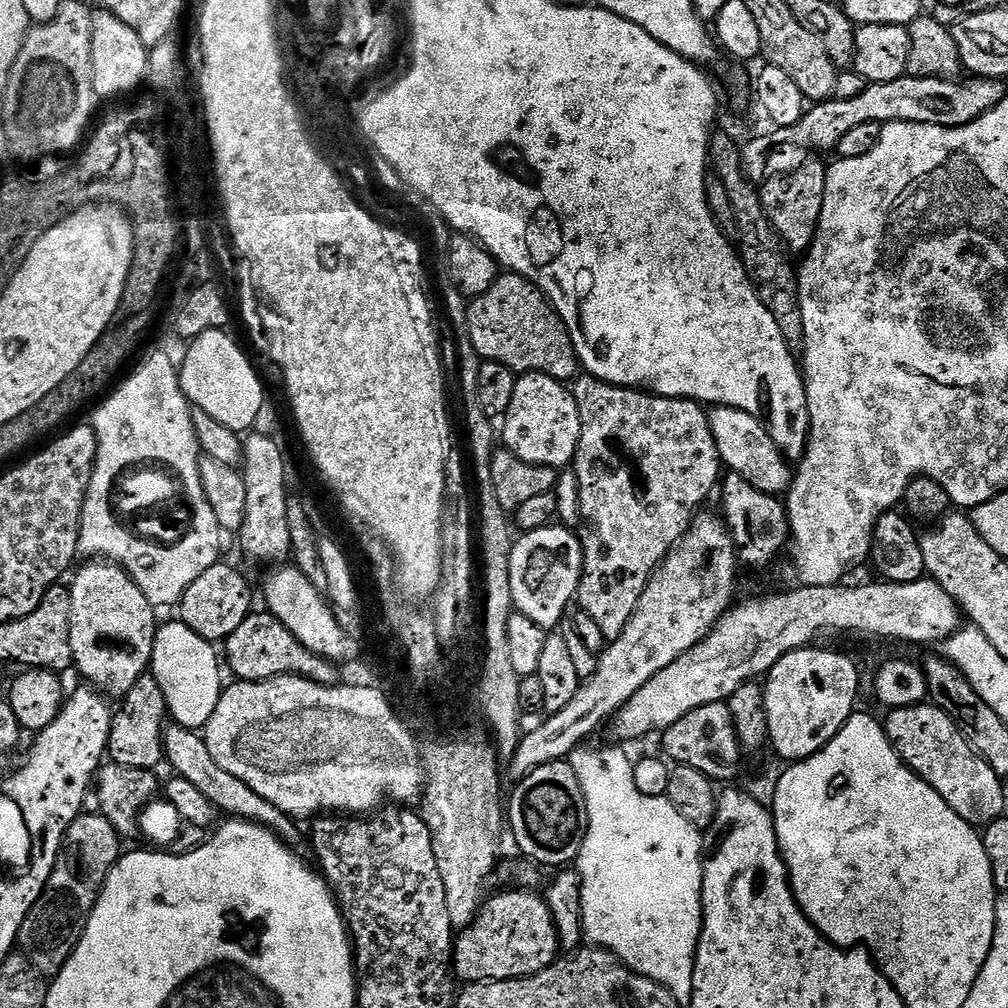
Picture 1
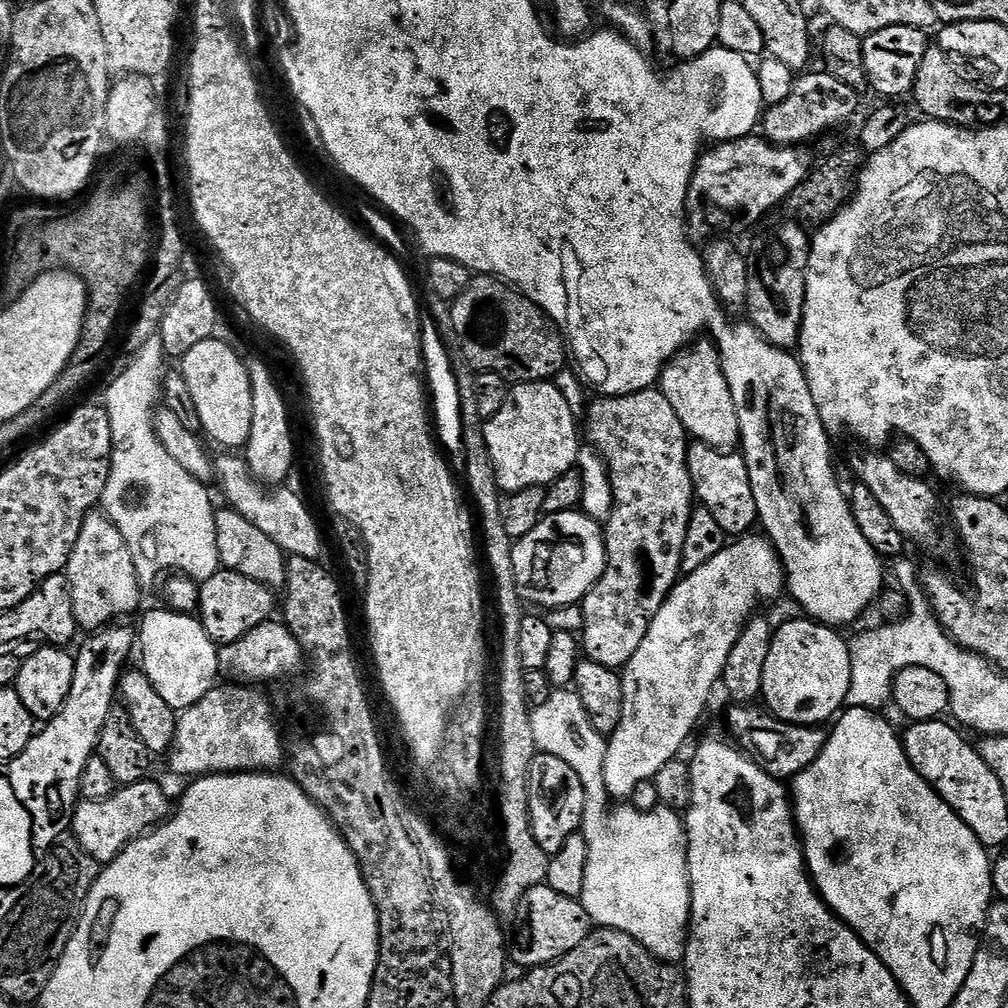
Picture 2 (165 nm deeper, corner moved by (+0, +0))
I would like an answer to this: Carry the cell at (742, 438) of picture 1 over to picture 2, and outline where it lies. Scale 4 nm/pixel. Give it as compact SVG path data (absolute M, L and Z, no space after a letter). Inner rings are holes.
M697 339L670 360L660 375L658 387L666 394L666 398L670 398L674 414L678 414L678 419L693 441L721 450L732 450L739 445L738 410L720 365L720 351L711 339Z

